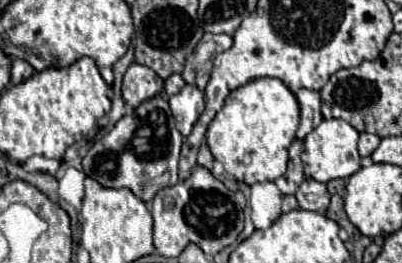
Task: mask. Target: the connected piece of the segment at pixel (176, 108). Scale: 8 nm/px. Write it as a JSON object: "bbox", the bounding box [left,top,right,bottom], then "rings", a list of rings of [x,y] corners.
{"bbox":[169,85,205,137],"rings":[[[185,85],[177,95],[169,97],[169,103],[179,133],[187,137],[191,133],[191,127],[205,109],[203,91],[199,91],[195,85]]]}

